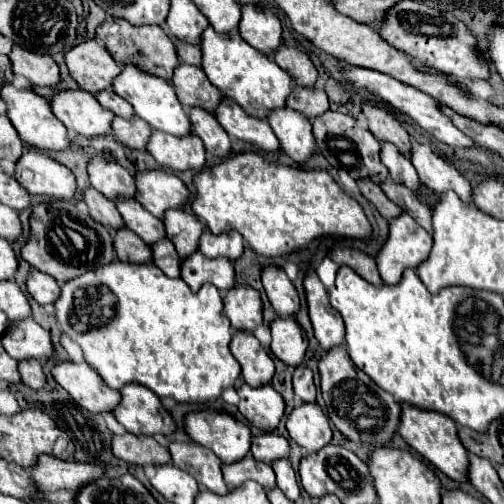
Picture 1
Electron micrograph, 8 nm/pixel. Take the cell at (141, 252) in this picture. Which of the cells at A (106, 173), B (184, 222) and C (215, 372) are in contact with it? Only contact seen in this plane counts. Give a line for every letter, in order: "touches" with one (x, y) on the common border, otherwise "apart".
A: apart
B: apart
C: touches (132, 262)

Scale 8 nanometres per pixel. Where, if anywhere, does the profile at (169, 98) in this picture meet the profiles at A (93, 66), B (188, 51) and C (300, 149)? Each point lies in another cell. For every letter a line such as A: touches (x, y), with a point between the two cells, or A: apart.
A: touches (116, 75)
B: apart
C: apart

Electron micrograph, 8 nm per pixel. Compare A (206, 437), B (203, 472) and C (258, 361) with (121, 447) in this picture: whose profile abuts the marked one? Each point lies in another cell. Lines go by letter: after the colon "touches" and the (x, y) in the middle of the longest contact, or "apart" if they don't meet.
A: apart
B: touches (169, 454)
C: apart

